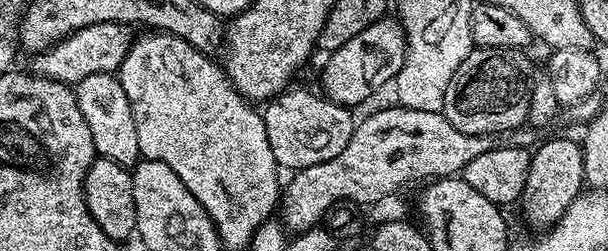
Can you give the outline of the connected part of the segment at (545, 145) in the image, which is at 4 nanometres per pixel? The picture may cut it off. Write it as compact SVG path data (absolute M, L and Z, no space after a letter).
M553 137L550 141L542 140L540 144L532 150L529 159L529 170L527 171L527 183L521 192L519 207L525 211L526 217L536 223L539 229L545 229L558 221L571 207L574 199L582 193L585 185L585 150L580 144L577 145L569 137Z

